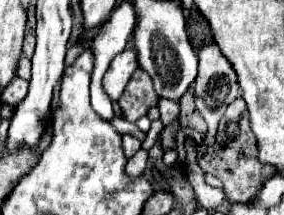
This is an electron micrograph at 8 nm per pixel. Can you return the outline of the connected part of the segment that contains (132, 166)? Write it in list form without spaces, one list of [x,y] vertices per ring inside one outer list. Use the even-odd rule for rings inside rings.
[[[135,154],[133,158],[129,158],[129,162],[127,162],[127,174],[129,176],[139,176],[139,174],[143,174],[143,170],[145,170],[145,154]]]

